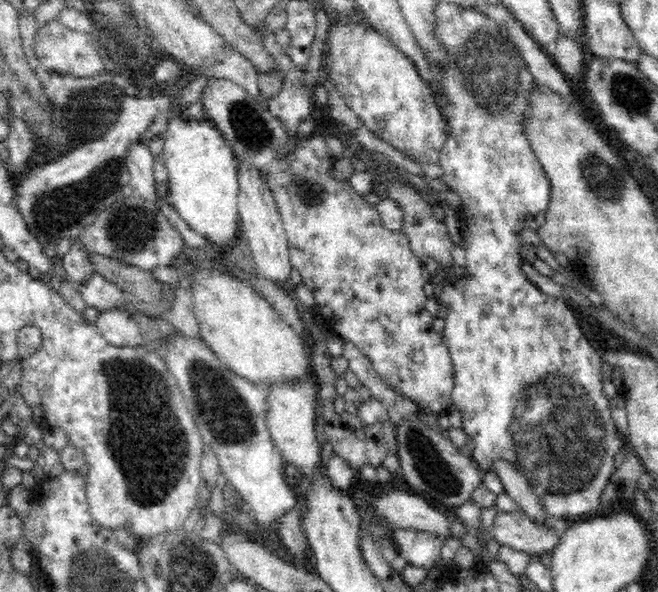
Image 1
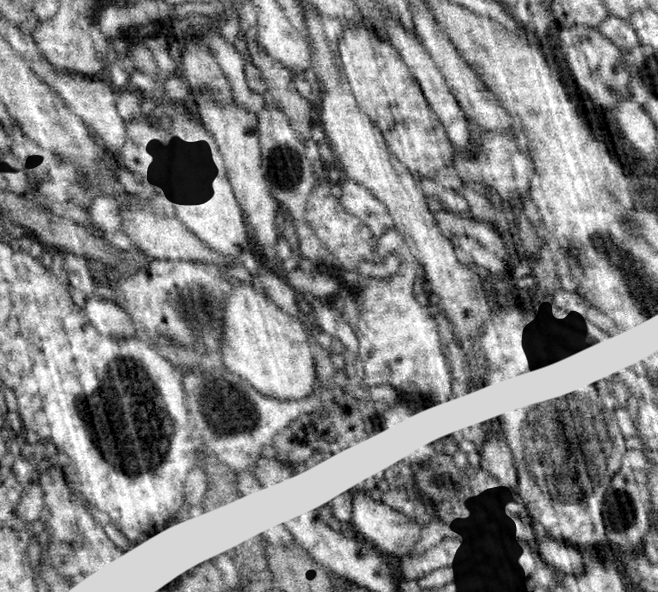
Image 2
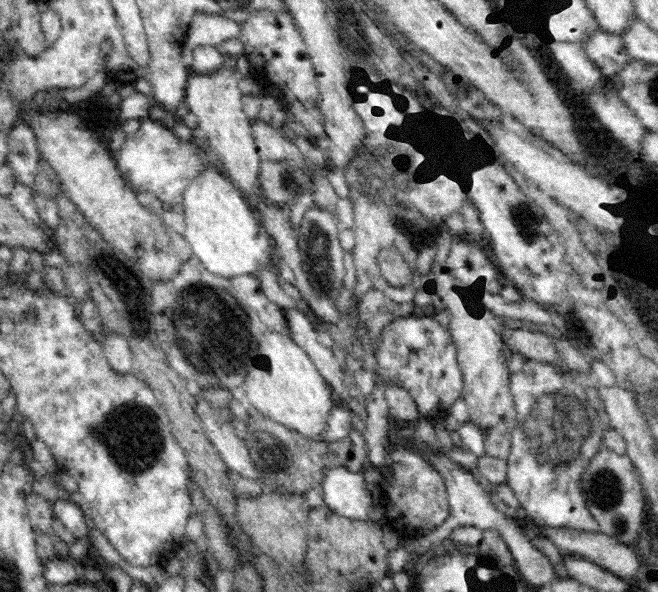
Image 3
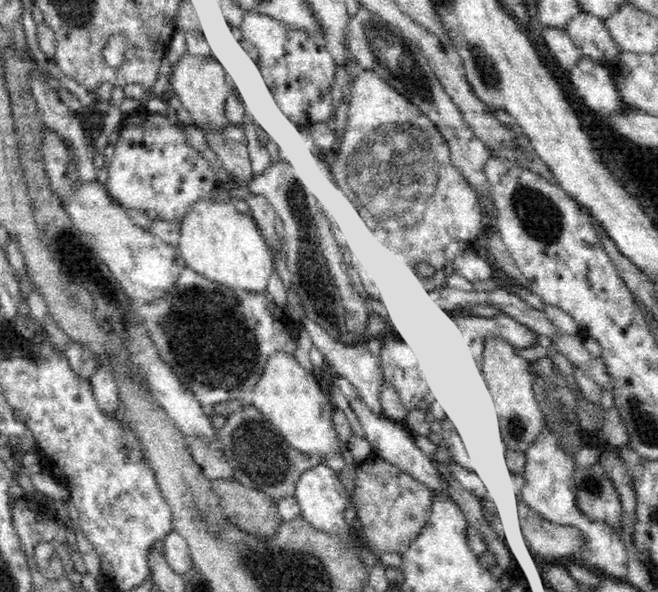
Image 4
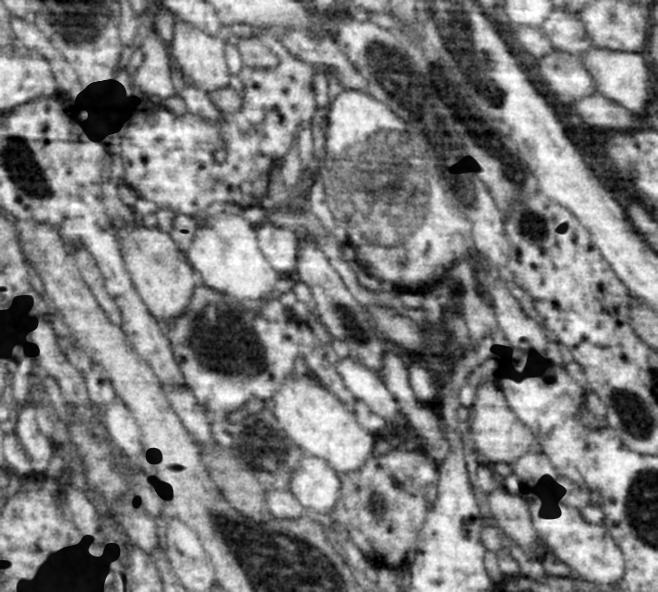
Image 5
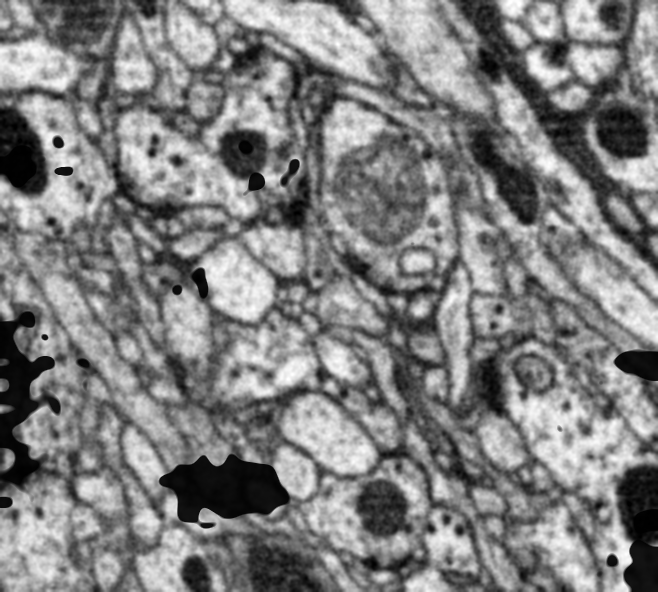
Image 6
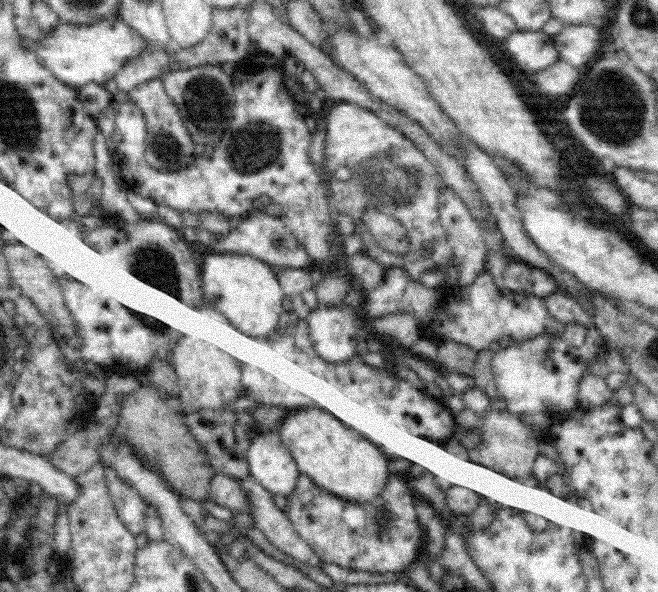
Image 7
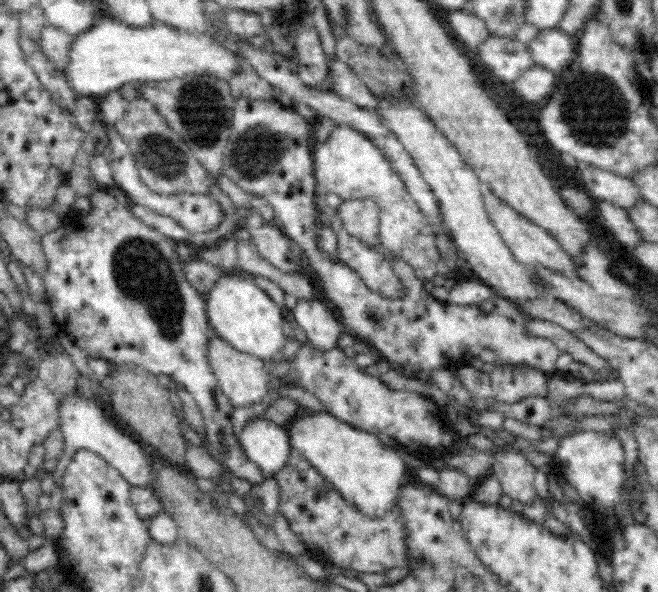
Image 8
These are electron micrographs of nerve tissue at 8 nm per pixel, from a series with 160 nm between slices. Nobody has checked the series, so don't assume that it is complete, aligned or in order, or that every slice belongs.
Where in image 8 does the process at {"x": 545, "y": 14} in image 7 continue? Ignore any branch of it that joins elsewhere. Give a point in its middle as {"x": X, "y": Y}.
{"x": 497, "y": 0}

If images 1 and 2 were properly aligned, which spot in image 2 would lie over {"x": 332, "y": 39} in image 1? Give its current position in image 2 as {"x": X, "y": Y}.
{"x": 324, "y": 23}

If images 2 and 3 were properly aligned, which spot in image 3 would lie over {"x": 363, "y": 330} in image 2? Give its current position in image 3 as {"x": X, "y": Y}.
{"x": 368, "y": 341}

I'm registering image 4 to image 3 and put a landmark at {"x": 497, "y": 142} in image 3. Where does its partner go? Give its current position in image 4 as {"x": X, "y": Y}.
{"x": 507, "y": 136}

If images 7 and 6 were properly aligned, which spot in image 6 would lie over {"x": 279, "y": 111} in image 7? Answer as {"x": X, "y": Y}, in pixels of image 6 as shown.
{"x": 276, "y": 116}

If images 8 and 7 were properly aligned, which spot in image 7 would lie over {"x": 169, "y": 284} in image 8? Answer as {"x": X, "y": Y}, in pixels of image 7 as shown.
{"x": 174, "y": 274}

